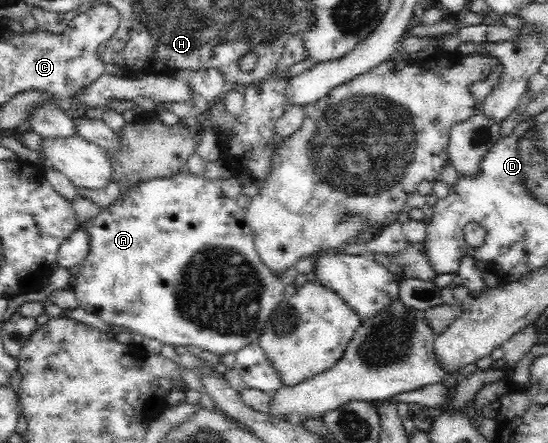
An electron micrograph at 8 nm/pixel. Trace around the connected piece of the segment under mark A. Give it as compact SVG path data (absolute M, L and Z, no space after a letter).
M186 170L169 178L153 178L145 182L132 185L125 196L117 196L109 208L100 208L98 216L81 222L81 229L89 237L89 252L86 259L81 260L79 266L73 271L71 288L76 293L79 306L96 314L110 325L123 326L135 330L147 338L159 340L164 345L173 346L197 346L199 350L209 350L213 354L223 356L232 352L235 354L248 344L257 343L265 323L271 316L274 308L285 299L285 284L260 259L255 248L252 230L245 220L246 210L236 204L236 199L227 198L219 185L219 182L207 180L201 175L192 175Z

